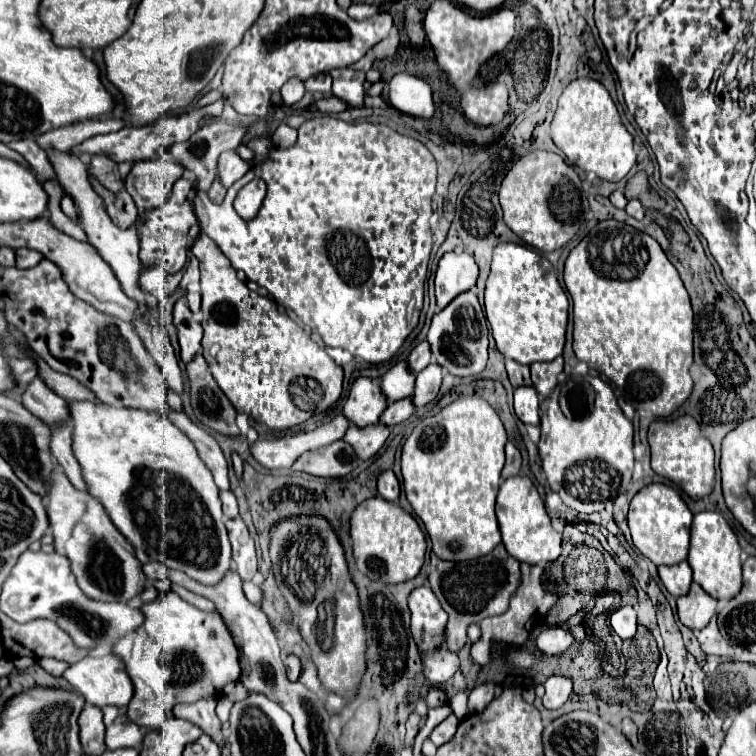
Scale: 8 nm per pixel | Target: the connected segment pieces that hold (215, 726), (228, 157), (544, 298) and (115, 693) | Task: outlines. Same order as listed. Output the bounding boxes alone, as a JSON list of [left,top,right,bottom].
[[173,697,227,747],[217,151,249,185],[485,243,567,365],[63,653,133,707]]

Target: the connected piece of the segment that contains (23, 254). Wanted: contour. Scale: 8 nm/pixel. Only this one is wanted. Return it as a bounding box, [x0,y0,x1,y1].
[15,247,43,269]

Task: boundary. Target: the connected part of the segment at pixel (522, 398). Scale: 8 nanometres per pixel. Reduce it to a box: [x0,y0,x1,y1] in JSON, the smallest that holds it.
[515,387,539,425]

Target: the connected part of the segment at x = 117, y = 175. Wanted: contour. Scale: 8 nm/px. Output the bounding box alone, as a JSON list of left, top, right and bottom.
[89,155,131,193]

